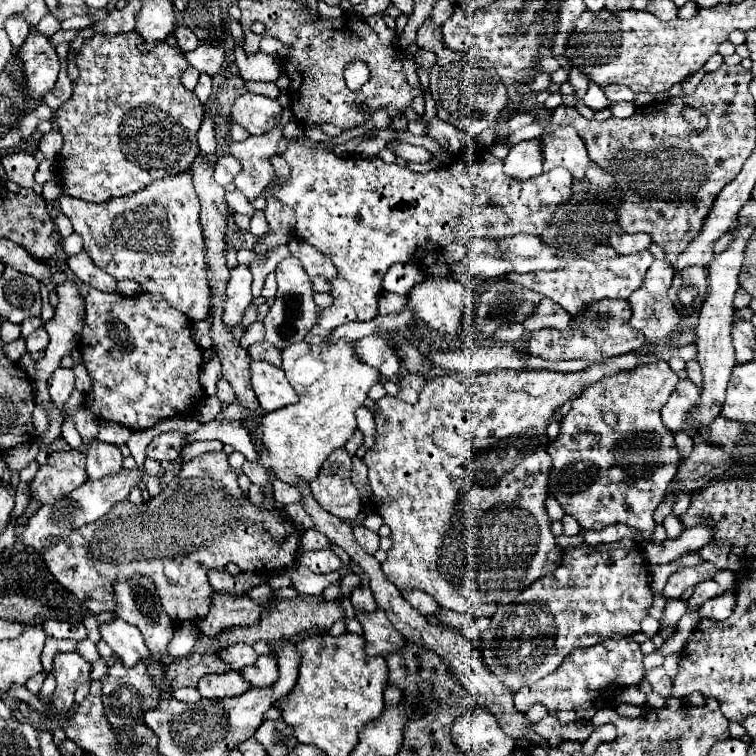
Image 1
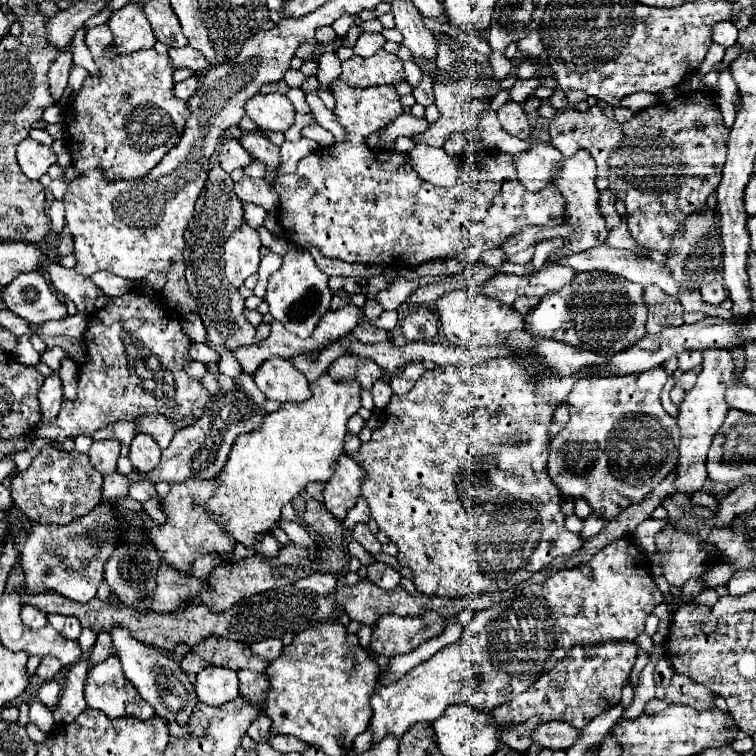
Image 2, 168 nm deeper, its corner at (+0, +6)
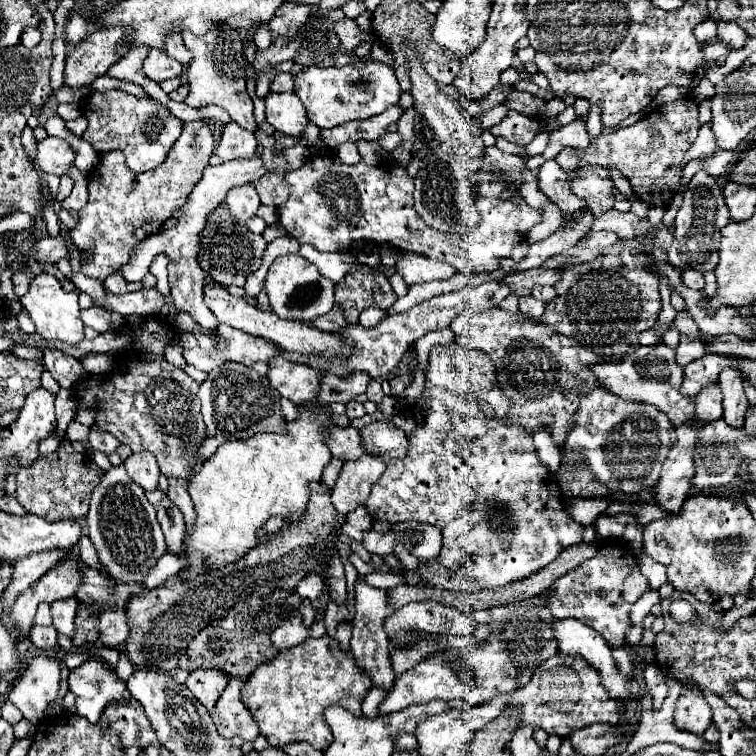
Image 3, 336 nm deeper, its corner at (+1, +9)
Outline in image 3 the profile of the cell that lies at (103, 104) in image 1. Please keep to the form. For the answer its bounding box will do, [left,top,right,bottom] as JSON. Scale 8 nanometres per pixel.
[82,89,182,169]

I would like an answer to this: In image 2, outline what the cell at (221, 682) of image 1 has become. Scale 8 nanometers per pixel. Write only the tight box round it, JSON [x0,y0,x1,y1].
[195,666,237,706]

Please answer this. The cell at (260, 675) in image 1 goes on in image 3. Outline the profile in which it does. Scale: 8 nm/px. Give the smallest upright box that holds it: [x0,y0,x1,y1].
[210,677,258,741]

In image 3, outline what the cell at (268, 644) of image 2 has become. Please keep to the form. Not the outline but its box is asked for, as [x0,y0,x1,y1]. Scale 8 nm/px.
[270,613,308,649]

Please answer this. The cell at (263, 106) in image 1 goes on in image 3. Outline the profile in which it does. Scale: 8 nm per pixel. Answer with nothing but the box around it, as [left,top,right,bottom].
[266,93,308,137]

